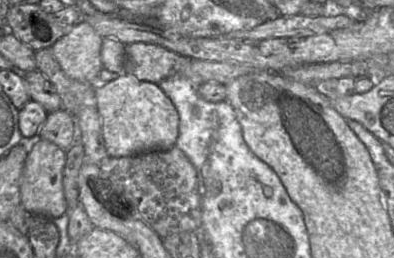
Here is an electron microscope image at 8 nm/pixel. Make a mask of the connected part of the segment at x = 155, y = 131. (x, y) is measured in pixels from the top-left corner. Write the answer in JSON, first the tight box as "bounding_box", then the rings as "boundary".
{"bounding_box":[95,73,179,157],"boundary":[[[121,73],[95,88],[95,100],[109,157],[131,157],[151,151],[168,150],[175,145],[179,133],[179,115],[171,100],[157,84]]]}

